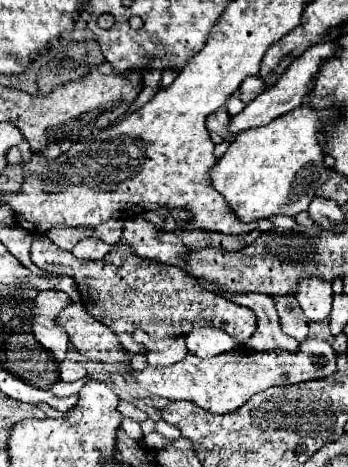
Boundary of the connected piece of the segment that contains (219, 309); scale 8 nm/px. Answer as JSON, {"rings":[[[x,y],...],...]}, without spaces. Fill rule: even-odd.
{"rings":[[[35,235],[31,243],[31,261],[41,269],[73,277],[81,293],[81,303],[101,323],[111,325],[111,329],[121,337],[123,349],[131,355],[145,353],[145,347],[133,341],[135,329],[143,329],[153,339],[167,339],[187,335],[195,327],[211,325],[227,331],[243,343],[257,327],[257,317],[249,307],[237,305],[203,289],[199,279],[179,267],[139,257],[131,245],[121,241],[115,243],[113,251],[109,251],[103,259],[81,261],[73,257],[71,251],[63,251],[51,243],[47,235]]]}

